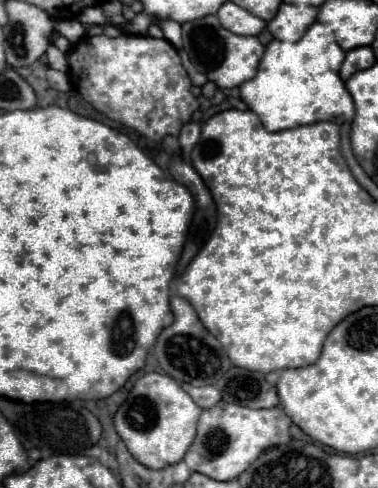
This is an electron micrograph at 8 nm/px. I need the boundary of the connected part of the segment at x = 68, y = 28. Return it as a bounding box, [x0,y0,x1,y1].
[56,18,84,44]

